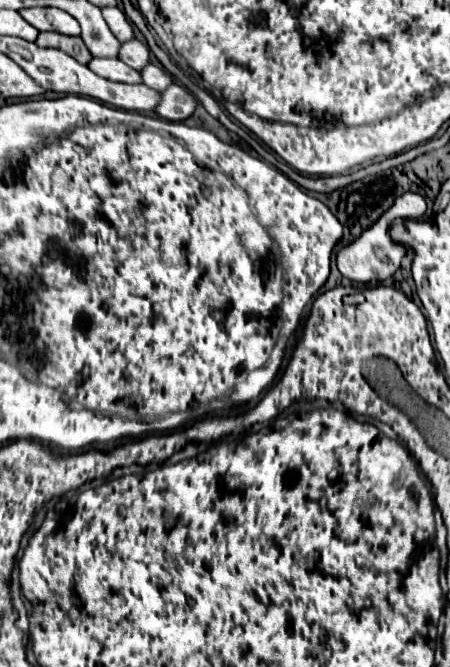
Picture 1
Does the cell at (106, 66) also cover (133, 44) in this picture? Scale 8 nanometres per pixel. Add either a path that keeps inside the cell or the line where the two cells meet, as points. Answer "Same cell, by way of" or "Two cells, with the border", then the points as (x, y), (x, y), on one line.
Two cells, with the border (117, 57), (120, 58), (124, 63), (126, 63), (126, 65), (132, 67), (132, 69), (136, 69), (136, 71), (140, 72)

